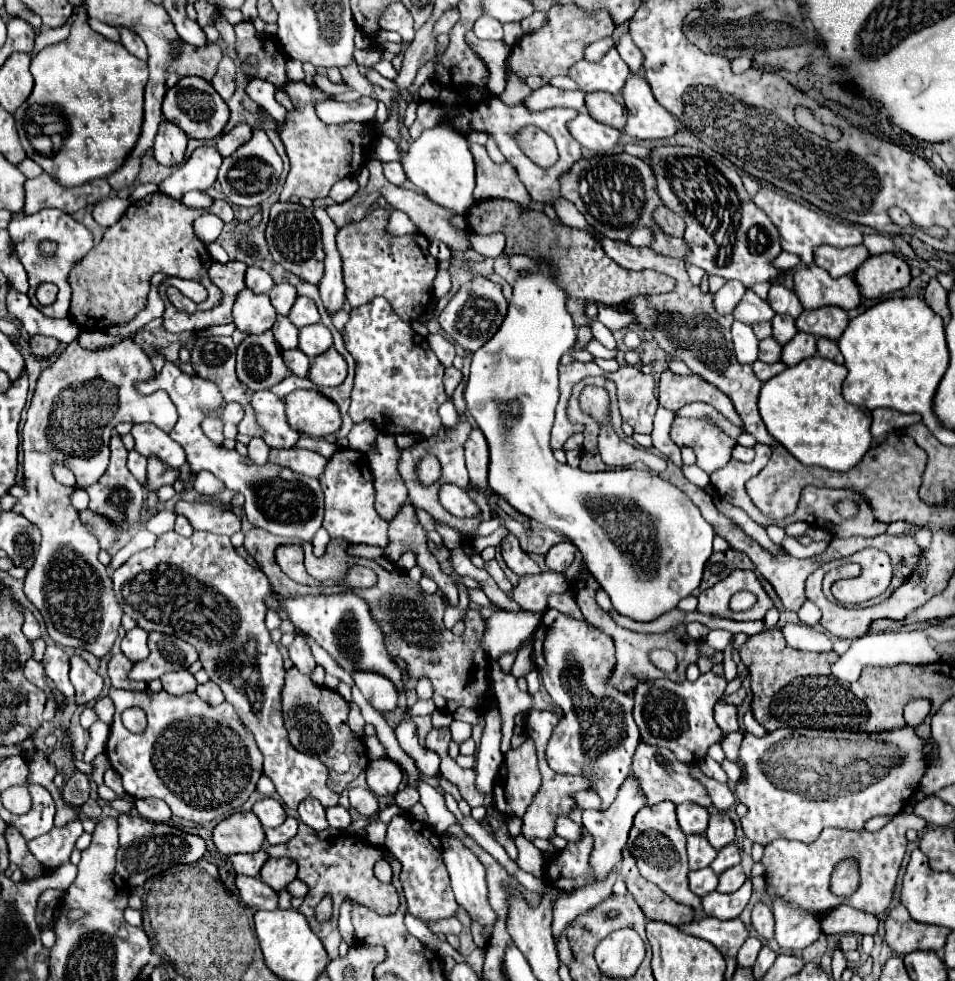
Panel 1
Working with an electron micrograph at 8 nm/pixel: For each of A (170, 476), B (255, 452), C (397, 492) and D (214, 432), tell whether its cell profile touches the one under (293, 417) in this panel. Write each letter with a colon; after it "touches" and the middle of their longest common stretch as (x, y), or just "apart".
A: apart
B: apart
C: apart
D: apart

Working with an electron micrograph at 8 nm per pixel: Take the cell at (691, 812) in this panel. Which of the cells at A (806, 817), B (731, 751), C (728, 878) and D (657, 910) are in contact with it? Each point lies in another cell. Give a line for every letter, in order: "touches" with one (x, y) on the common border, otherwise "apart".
A: apart
B: apart
C: apart
D: apart

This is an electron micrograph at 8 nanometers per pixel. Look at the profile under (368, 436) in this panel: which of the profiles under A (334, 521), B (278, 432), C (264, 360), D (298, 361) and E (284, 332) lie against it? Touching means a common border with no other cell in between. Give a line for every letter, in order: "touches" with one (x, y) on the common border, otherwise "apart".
A: touches (358, 451)
B: apart
C: apart
D: apart
E: apart

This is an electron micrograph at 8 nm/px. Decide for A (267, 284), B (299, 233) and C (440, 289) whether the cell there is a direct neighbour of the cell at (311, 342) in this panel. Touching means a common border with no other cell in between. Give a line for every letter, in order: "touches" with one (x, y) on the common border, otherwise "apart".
A: apart
B: apart
C: apart

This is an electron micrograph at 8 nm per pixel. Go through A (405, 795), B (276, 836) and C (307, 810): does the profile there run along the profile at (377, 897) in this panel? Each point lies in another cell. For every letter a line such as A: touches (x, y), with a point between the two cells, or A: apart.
A: apart
B: touches (287, 840)
C: touches (308, 826)

